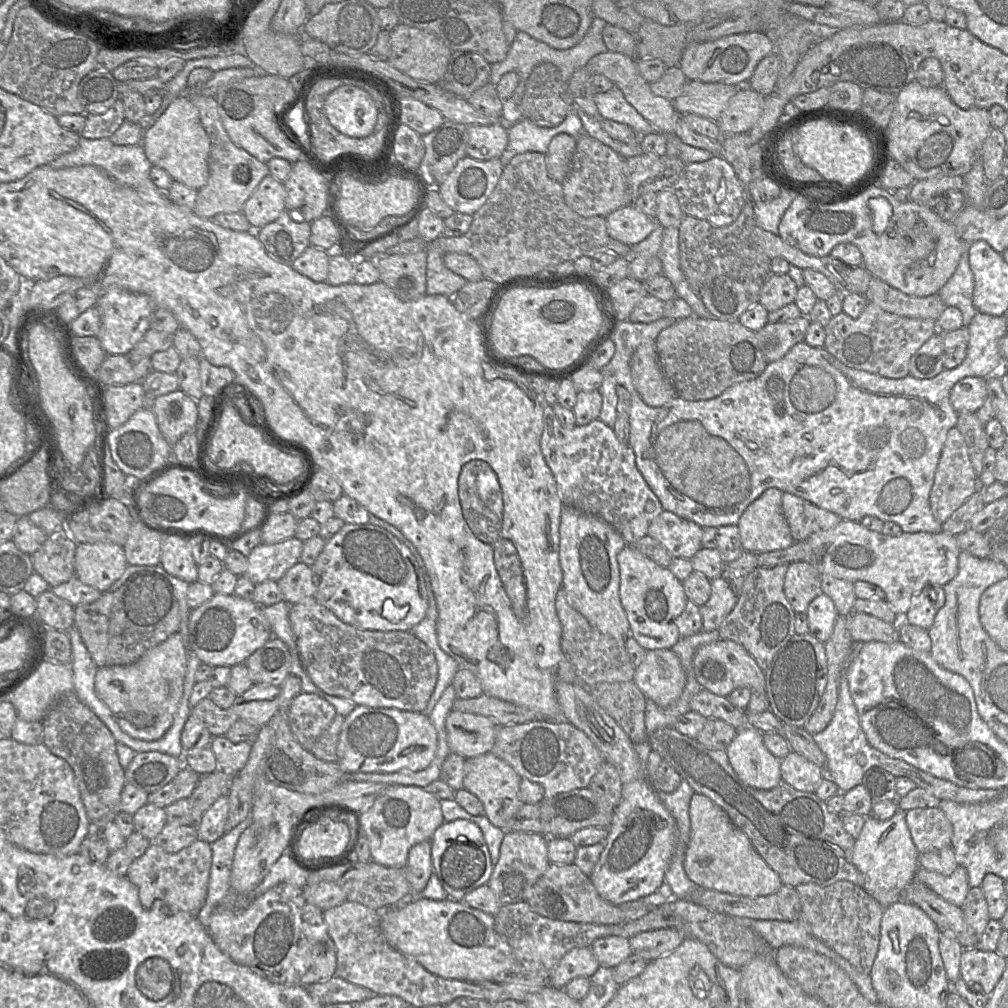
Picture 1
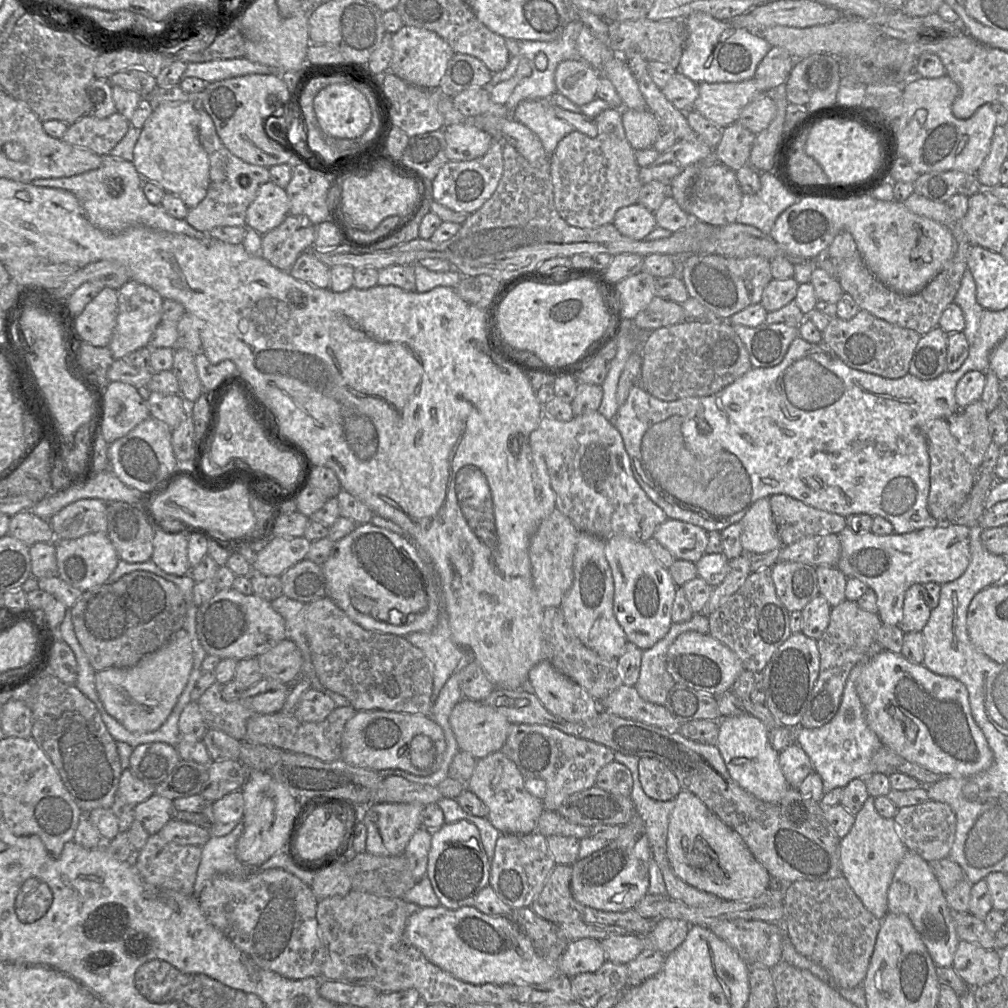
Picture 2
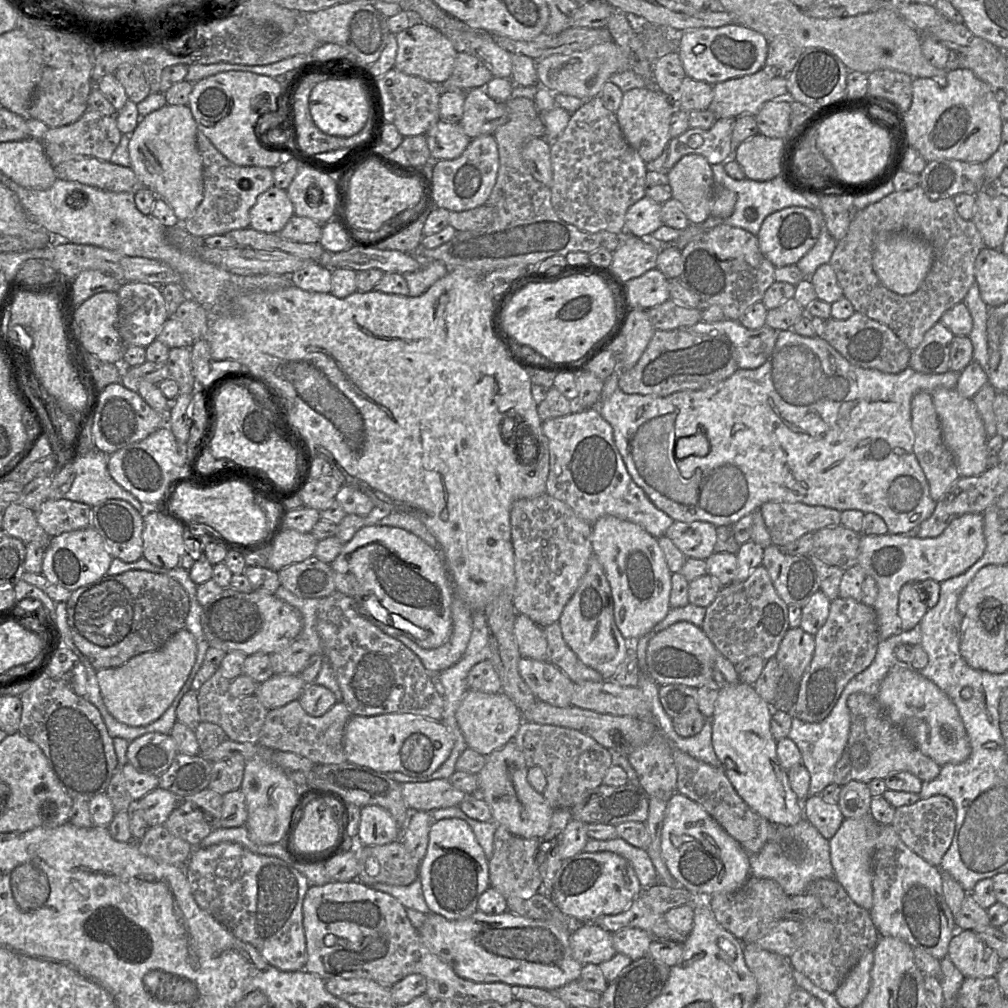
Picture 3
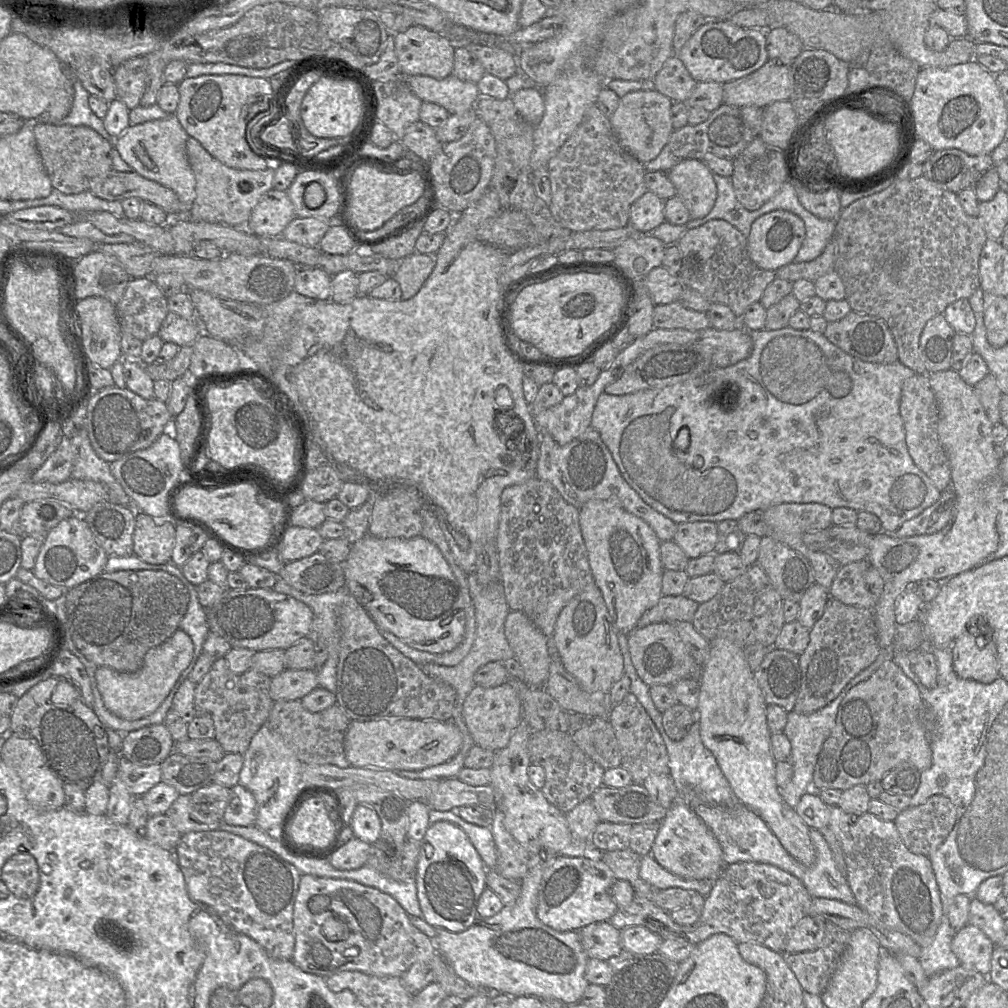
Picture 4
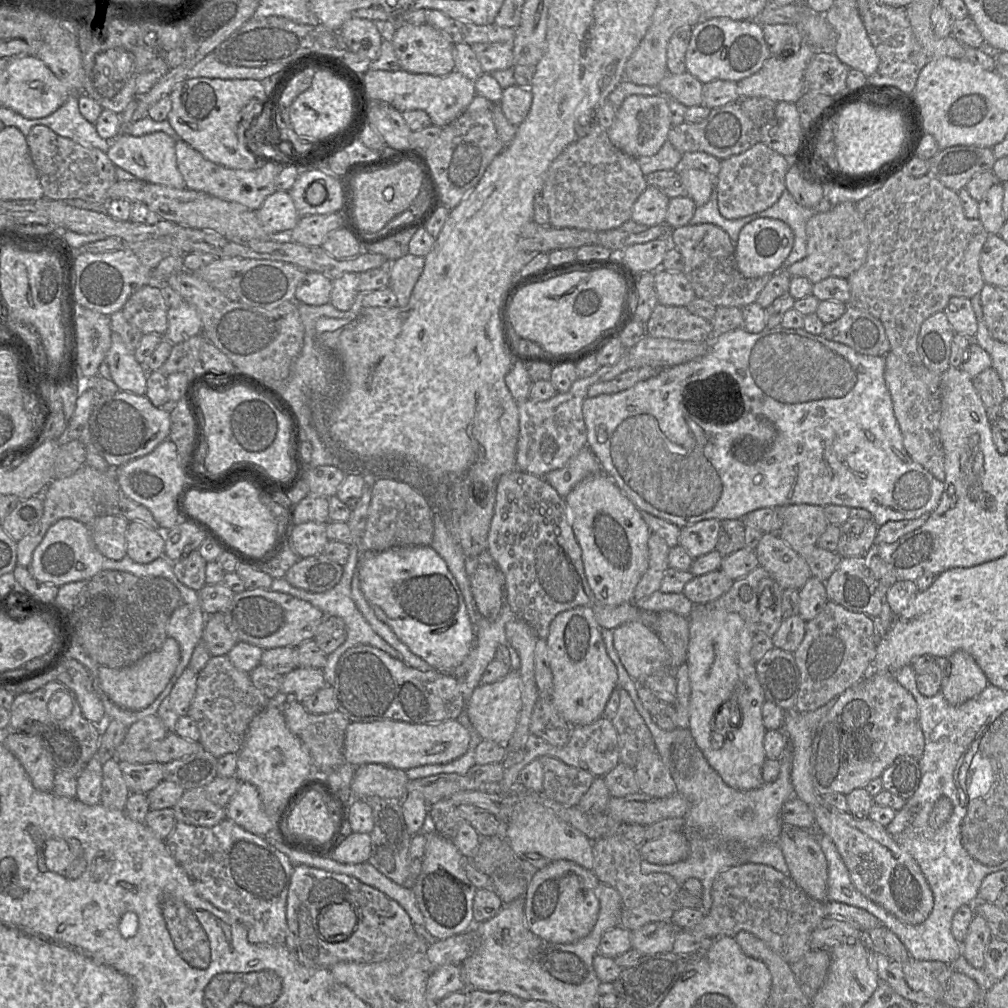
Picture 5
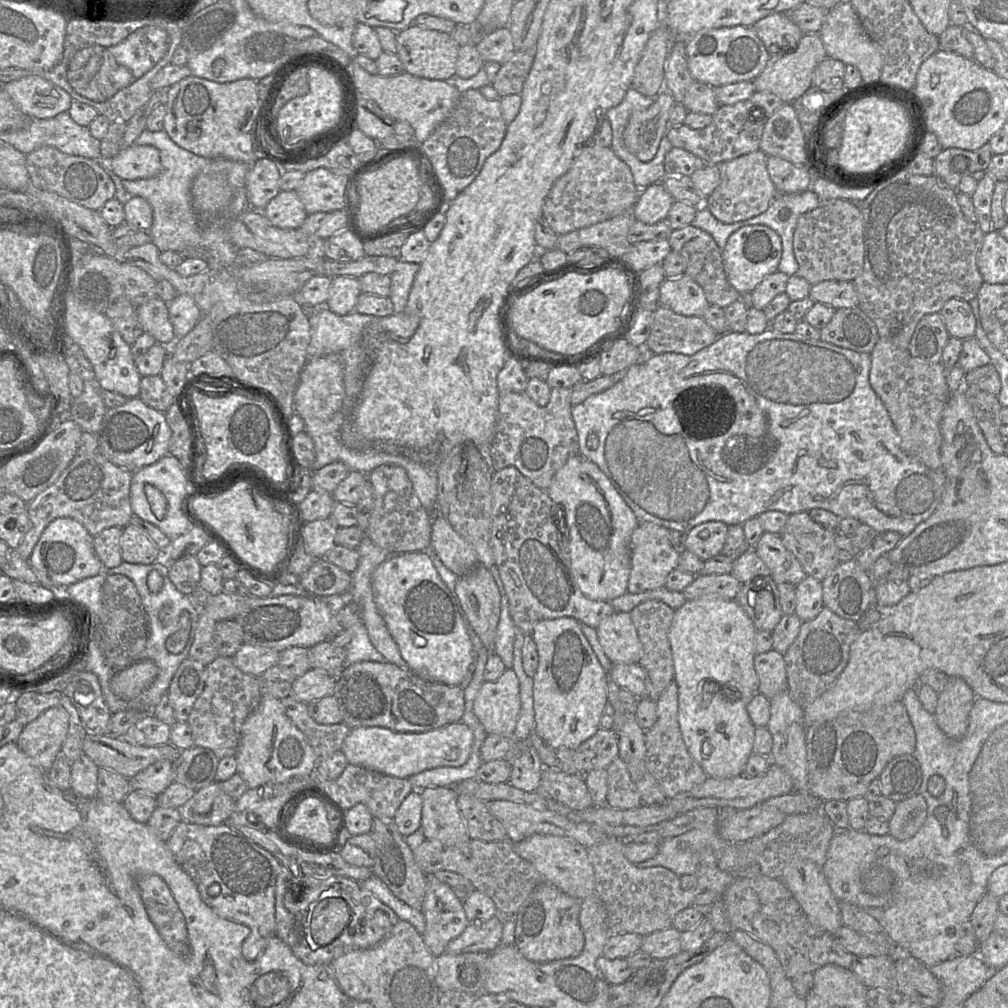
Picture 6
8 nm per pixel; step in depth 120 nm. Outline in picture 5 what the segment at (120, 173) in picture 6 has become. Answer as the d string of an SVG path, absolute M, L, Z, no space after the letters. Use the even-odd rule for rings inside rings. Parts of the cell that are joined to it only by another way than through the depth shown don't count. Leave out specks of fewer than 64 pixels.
M162 131L143 136L119 134L110 142L107 155L116 167L126 170L139 180L176 189L185 189L186 184L177 167L175 144L176 141Z

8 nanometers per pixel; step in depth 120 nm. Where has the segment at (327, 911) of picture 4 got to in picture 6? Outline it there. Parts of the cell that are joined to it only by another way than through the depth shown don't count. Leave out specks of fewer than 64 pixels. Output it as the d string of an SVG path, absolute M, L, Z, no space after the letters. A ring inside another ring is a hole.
M282 857L278 860L280 874L275 889L275 935L289 946L303 964L328 966L332 960L352 950L371 948L384 940L399 921L394 911L364 889L361 883L338 876L320 878L300 868L297 859ZM333 897L346 901L350 909L350 922L332 943L320 946L310 934L311 915L321 901Z

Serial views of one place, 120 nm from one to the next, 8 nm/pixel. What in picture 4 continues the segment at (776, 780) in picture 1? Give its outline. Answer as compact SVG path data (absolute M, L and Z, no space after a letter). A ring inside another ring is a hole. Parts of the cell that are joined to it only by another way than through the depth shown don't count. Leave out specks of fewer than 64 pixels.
M723 638L710 642L707 662L702 666L699 704L700 737L704 746L714 755L720 769L727 778L733 792L749 809L754 811L768 825L785 850L804 866L811 866L816 860L815 848L810 840L810 828L782 798L775 779L776 761L771 753L771 732L767 725L767 704L759 688L754 672L750 669L744 649Z

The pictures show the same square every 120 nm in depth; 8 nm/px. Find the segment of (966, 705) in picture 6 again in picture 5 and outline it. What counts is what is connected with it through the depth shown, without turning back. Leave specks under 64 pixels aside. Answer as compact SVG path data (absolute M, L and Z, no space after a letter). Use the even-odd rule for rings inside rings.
M957 650L943 660L941 692L947 702L958 706L980 694L989 681L973 656Z

